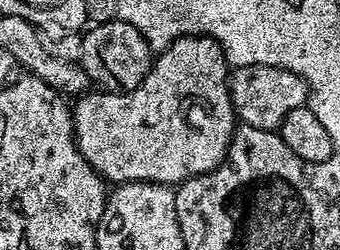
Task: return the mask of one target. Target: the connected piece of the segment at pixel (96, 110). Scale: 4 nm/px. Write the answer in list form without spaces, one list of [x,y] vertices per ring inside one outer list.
[[[205,35],[172,39],[169,46],[154,56],[145,81],[141,81],[137,89],[118,93],[95,89],[84,93],[74,100],[73,118],[75,144],[88,165],[108,184],[145,182],[178,185],[204,175],[226,160],[231,134],[237,126],[231,104],[227,58],[223,56],[221,45]]]

